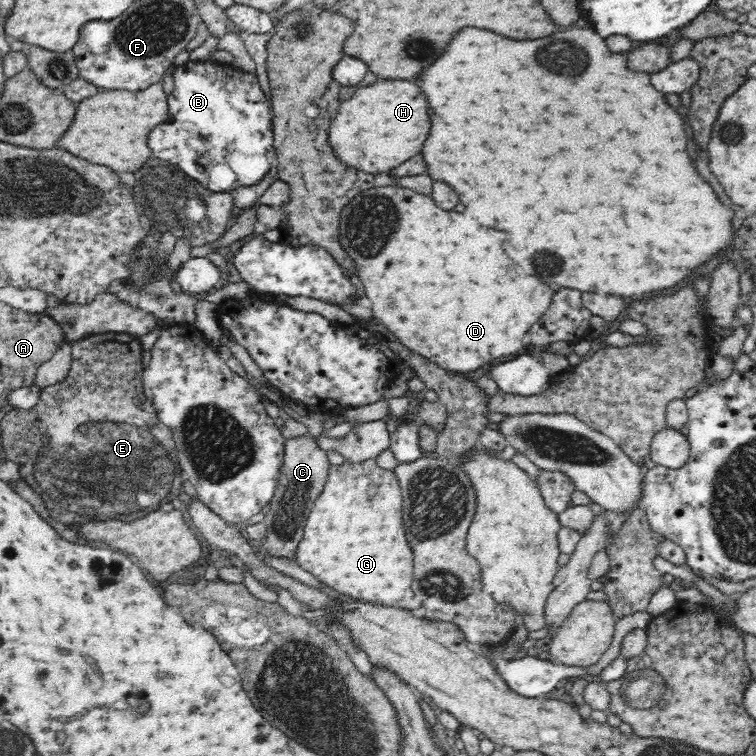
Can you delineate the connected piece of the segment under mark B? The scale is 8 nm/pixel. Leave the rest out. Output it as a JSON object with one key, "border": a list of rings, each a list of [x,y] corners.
{"border":[[[189,60],[184,62],[184,64],[174,65],[174,89],[168,97],[168,116],[164,122],[160,122],[158,126],[148,134],[148,147],[150,147],[151,156],[154,158],[162,158],[162,160],[167,163],[178,164],[178,167],[184,169],[186,173],[192,176],[194,182],[198,181],[206,187],[208,190],[214,192],[232,192],[235,188],[240,188],[241,186],[254,186],[258,184],[270,168],[276,165],[277,156],[275,154],[275,148],[273,145],[273,126],[272,126],[272,117],[273,112],[271,109],[271,100],[267,99],[267,96],[264,95],[260,84],[258,83],[257,74],[250,74],[249,72],[244,72],[236,65],[226,65],[218,64],[211,60],[206,61],[193,61]]]}

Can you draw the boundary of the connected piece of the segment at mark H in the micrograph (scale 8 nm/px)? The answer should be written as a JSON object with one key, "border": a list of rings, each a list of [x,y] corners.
{"border":[[[380,80],[372,86],[356,90],[356,94],[349,100],[340,103],[338,112],[328,129],[328,143],[342,163],[346,163],[358,171],[377,175],[382,172],[390,173],[398,164],[402,164],[408,158],[412,158],[414,154],[418,154],[424,140],[428,138],[428,132],[430,132],[428,102],[426,102],[422,90],[408,80]]]}

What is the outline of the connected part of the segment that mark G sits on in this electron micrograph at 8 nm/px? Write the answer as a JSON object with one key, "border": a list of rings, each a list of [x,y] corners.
{"border":[[[376,459],[364,462],[345,460],[343,464],[330,466],[325,487],[307,516],[302,540],[296,548],[296,562],[326,586],[342,592],[342,595],[358,601],[382,603],[411,611],[408,604],[414,598],[414,593],[410,590],[414,576],[414,556],[404,536],[402,512],[403,496],[395,471],[380,468]]]}

